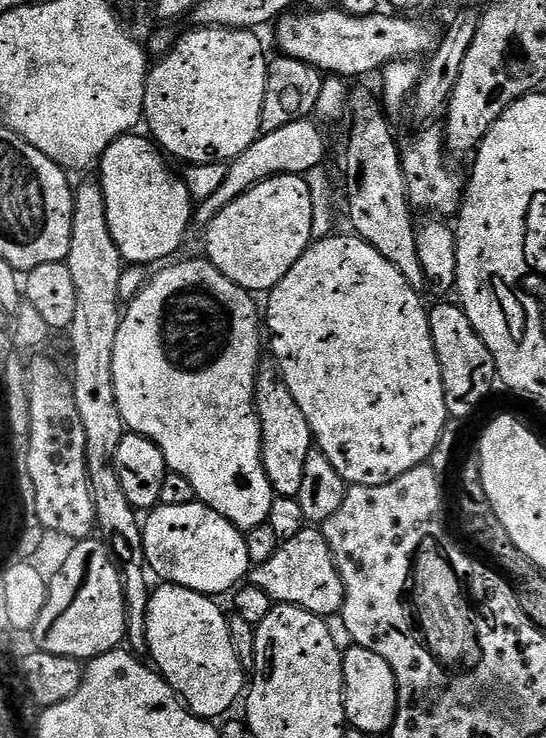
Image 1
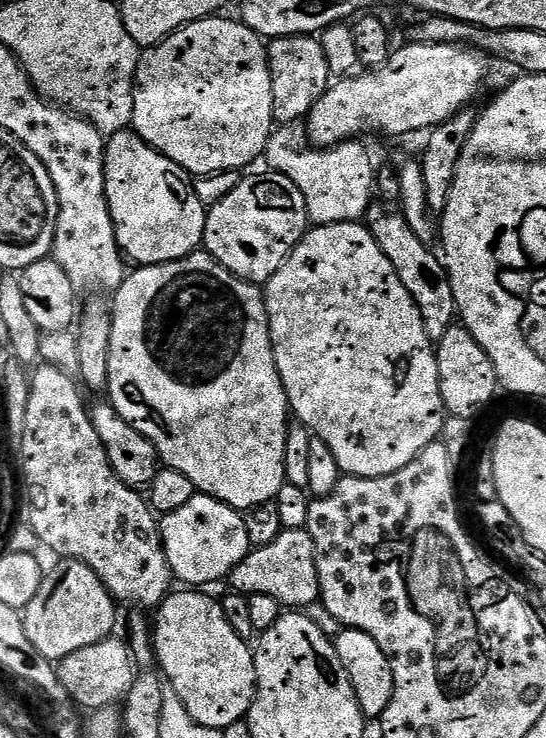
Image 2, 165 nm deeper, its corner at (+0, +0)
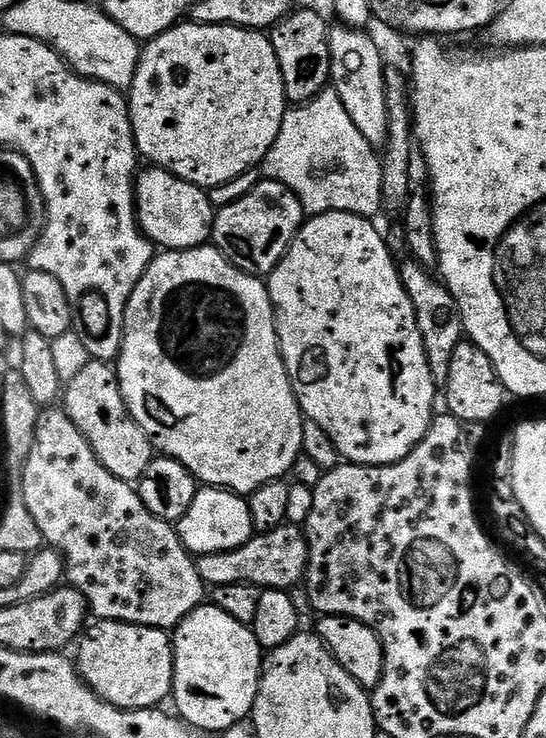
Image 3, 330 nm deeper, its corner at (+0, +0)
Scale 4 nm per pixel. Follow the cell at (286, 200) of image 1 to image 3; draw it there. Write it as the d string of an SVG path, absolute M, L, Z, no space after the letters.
M264 178L242 198L215 213L210 240L238 270L267 278L288 252L305 219L303 207L295 193L278 181Z

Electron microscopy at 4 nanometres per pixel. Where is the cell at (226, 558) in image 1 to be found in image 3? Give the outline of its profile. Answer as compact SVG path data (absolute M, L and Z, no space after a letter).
M207 486L197 491L194 502L190 502L190 510L186 510L186 514L175 521L174 527L184 549L196 558L238 550L238 546L242 546L254 535L247 499L237 492L227 492L225 488Z

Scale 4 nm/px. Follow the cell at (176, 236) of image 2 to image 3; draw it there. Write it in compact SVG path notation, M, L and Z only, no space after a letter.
M148 166L136 177L136 221L147 240L160 250L199 248L209 243L214 209L208 193L164 168Z

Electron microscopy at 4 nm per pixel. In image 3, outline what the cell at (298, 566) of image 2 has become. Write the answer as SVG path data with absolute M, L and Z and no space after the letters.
M296 526L275 528L253 535L252 539L238 546L238 550L199 557L196 560L196 569L205 586L212 588L231 584L252 584L261 590L291 590L305 579L308 570L308 538Z

